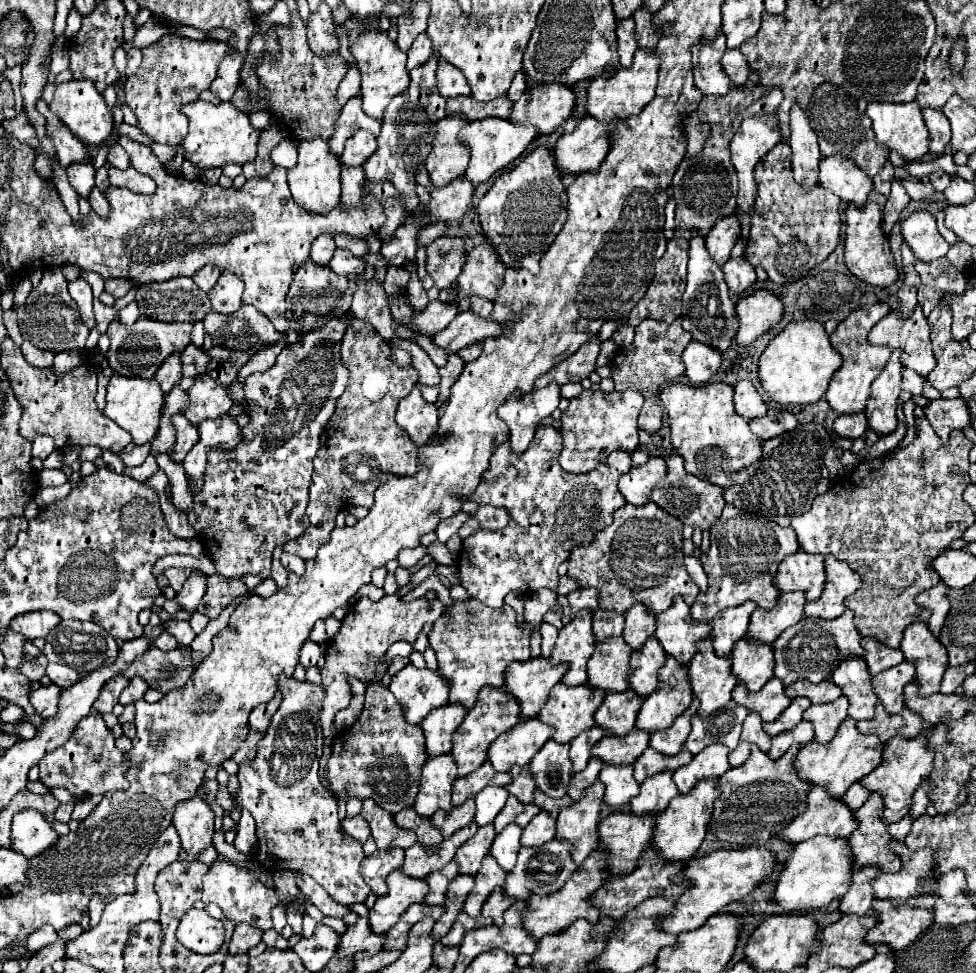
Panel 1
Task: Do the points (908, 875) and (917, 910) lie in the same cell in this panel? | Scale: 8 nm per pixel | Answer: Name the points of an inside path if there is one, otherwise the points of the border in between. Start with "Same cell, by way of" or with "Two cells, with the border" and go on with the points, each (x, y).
Two cells, with the border (875, 898), (895, 899), (897, 902), (909, 903), (912, 899), (920, 898), (921, 896), (929, 896), (929, 894), (933, 894)

